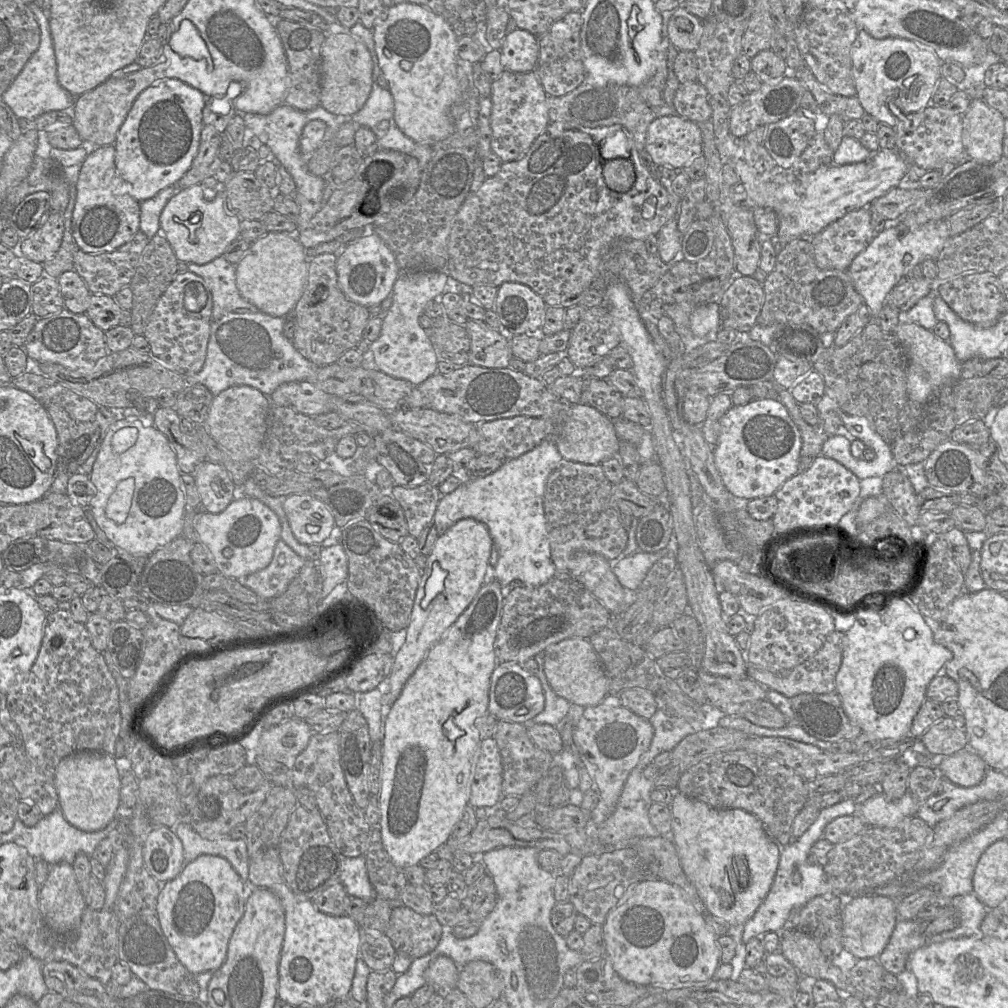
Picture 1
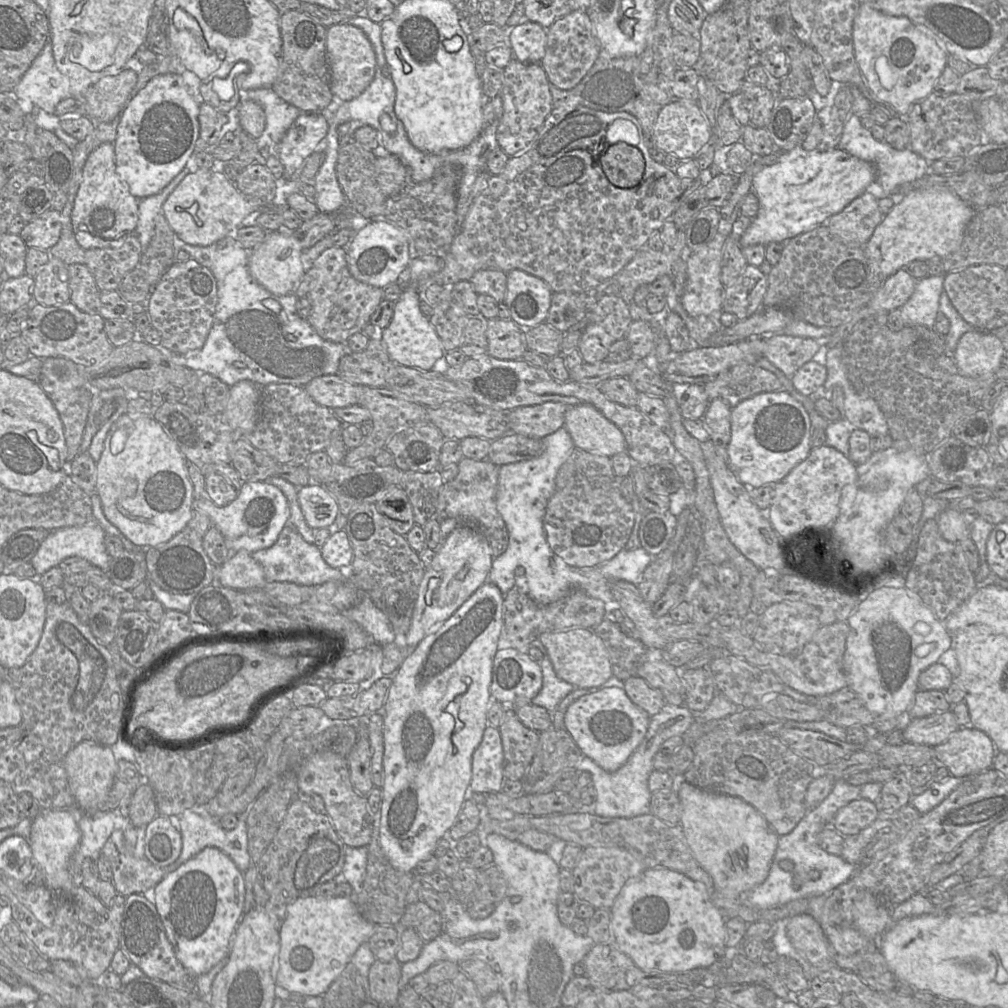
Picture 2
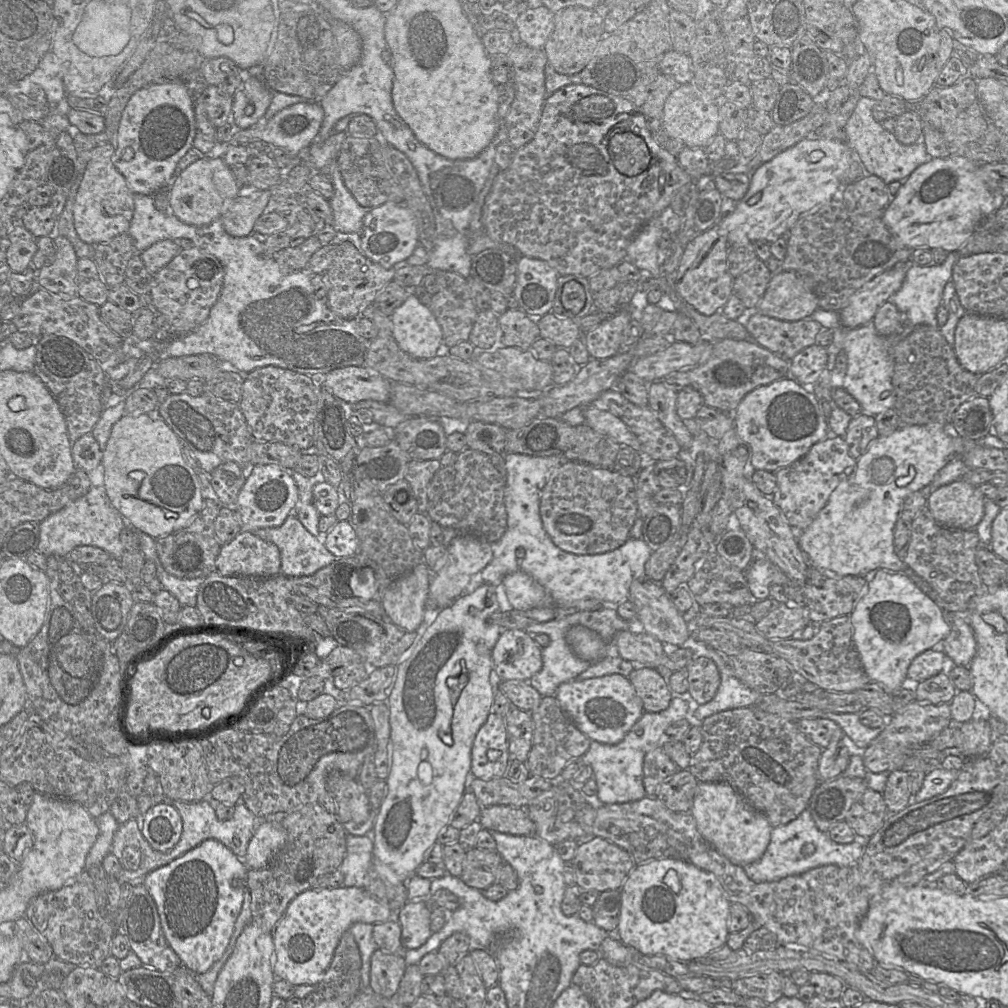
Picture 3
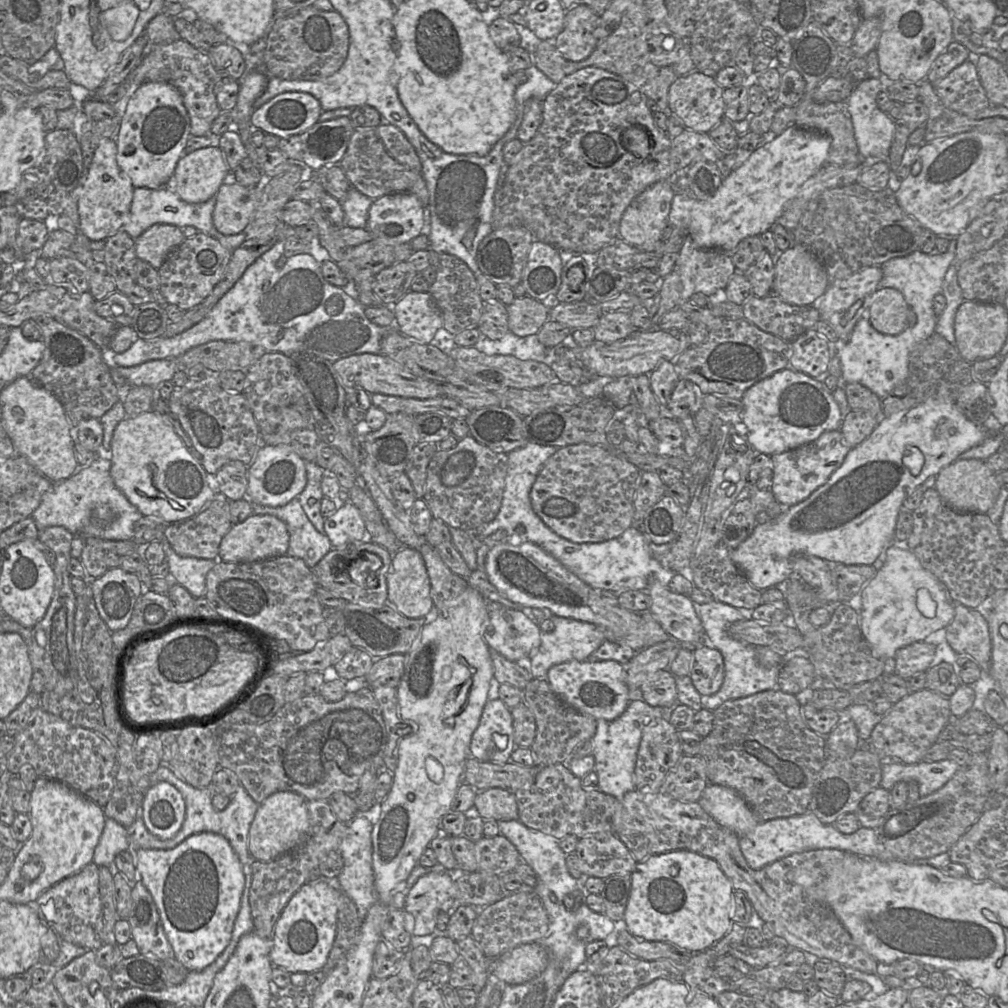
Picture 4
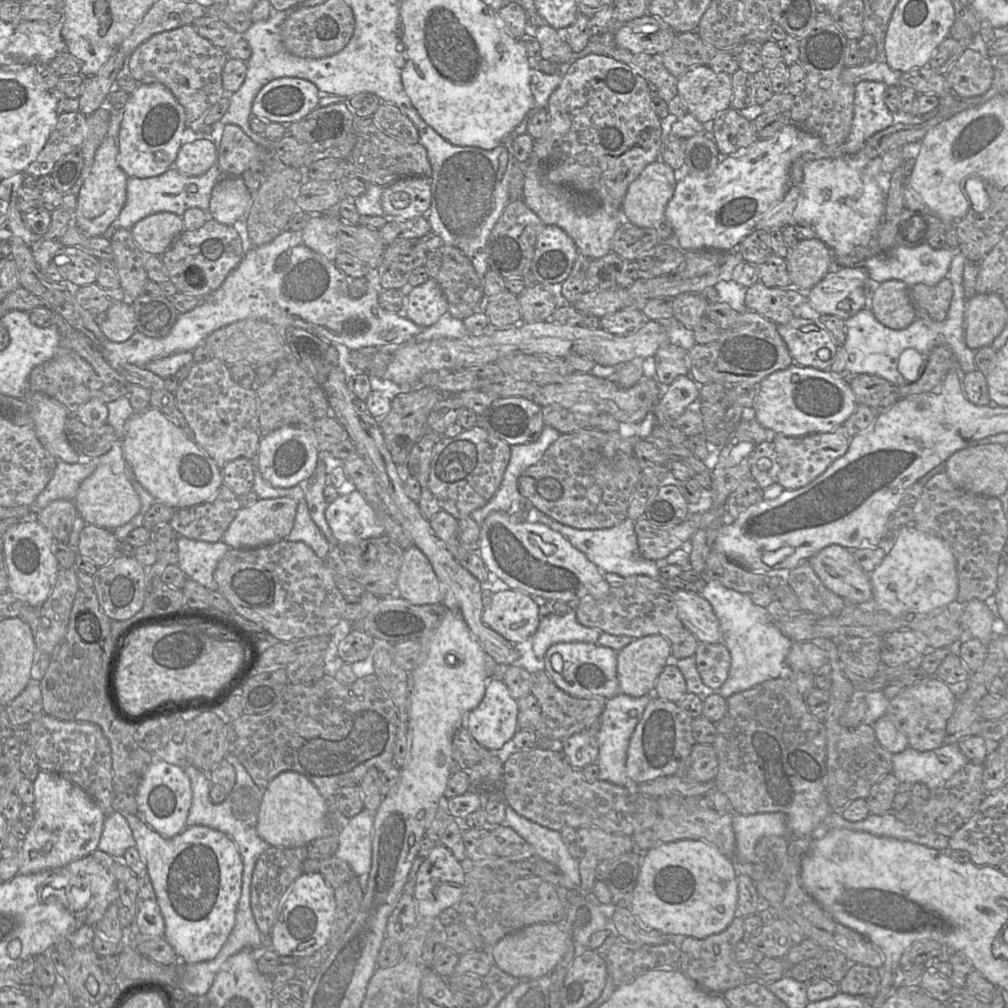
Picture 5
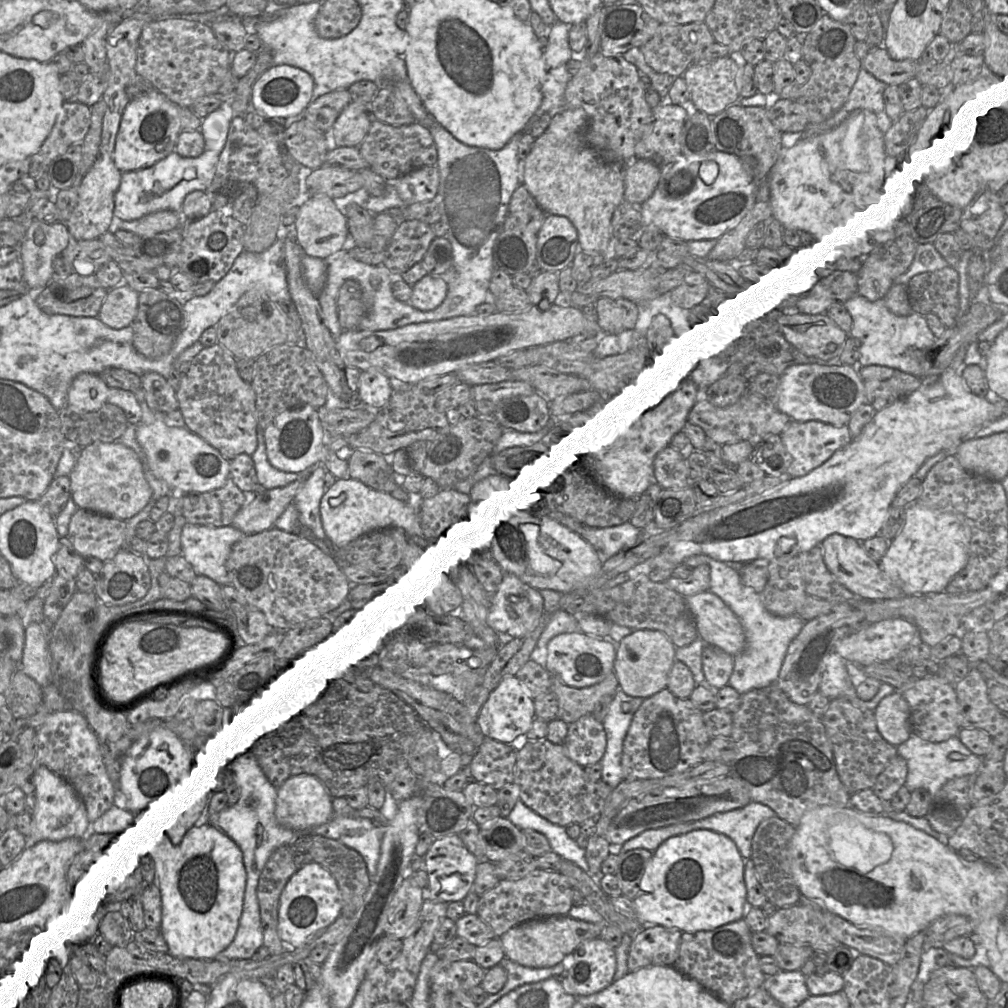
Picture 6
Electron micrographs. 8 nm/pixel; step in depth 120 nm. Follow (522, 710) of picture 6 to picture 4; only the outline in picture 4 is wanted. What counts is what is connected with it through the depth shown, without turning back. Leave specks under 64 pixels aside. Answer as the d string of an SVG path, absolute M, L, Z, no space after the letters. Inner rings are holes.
M488 699L479 724L472 734L470 756L505 764L515 748L511 709L499 699Z

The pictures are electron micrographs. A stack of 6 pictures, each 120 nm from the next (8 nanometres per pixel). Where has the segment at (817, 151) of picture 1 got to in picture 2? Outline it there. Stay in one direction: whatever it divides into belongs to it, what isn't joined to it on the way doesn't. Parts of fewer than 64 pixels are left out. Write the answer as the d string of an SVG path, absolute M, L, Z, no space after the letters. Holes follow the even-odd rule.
M834 106L815 113L813 123L801 146L807 151L825 152L838 147L844 129Z

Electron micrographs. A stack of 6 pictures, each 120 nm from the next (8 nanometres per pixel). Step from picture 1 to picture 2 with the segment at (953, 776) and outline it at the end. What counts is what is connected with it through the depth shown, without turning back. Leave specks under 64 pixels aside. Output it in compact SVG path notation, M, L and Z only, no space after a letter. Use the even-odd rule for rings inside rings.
M969 725L959 727L943 744L934 747L933 762L946 767L951 776L963 780L992 768L995 755L996 748L991 738L983 731Z

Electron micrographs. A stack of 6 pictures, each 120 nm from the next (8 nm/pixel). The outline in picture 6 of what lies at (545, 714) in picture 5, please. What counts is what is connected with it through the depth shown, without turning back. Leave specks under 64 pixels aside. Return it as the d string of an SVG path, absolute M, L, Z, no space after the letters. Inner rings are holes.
M614 671L601 682L585 688L568 686L554 676L550 683L550 690L558 699L558 718L567 724L584 715L592 714L598 701L605 695L614 695L618 687Z

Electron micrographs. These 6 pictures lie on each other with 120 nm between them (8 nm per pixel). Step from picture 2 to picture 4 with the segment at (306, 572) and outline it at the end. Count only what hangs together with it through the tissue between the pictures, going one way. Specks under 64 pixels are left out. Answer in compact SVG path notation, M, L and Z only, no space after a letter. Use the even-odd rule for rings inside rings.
M297 497L277 507L253 504L253 514L269 514L282 520L289 533L286 555L302 559L310 568L332 549L329 538L313 526Z

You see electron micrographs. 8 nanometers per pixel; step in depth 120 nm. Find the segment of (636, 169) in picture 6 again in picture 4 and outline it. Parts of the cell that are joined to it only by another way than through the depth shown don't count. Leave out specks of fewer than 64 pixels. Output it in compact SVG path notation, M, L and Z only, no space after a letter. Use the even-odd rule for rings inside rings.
M667 180L656 182L645 189L625 210L619 237L642 251L653 252L668 224L674 194L673 185Z

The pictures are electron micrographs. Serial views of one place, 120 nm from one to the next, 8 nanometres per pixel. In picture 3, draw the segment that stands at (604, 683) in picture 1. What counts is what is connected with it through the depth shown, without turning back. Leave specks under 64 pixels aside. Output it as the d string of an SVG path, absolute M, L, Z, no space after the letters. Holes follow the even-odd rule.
M572 626L566 633L566 640L579 658L590 663L597 662L608 655L608 643L585 626Z

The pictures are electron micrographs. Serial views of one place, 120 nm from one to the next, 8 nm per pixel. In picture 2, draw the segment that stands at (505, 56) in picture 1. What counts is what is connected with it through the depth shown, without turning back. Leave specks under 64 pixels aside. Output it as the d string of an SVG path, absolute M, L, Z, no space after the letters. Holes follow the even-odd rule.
M529 20L513 28L506 25L506 40L515 59L524 63L540 63L545 54L547 29Z

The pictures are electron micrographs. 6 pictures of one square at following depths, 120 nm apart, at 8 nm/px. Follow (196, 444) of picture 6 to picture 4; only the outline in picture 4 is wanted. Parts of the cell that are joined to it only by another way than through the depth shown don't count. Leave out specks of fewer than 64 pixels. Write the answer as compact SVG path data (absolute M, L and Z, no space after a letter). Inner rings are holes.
M153 409L135 416L126 416L115 427L111 439L110 475L115 486L126 496L142 516L156 516L166 524L187 520L198 514L215 496L215 476L208 474L202 464L184 446L170 422L170 414Z

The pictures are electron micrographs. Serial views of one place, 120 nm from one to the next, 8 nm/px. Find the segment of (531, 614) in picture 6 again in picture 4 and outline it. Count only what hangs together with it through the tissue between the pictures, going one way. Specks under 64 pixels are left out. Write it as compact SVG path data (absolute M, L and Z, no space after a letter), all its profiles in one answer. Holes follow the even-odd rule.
M502 606L490 611L490 623L484 634L489 650L495 650L511 661L533 657L540 645L540 625L523 612Z

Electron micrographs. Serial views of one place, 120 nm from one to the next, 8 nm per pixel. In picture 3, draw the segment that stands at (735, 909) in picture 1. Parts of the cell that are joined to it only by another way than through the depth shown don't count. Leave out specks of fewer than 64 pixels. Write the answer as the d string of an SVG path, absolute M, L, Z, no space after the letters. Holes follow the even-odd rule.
M699 783L690 813L701 836L735 865L758 861L769 845L773 827L767 817L727 783Z

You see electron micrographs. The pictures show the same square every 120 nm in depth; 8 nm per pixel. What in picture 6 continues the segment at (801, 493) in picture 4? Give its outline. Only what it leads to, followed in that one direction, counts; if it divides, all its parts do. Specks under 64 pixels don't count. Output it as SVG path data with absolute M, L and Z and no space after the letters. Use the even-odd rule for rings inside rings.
M791 420L780 434L789 454L790 465L786 475L794 478L808 474L827 461L834 452L848 445L853 437L848 425L834 426L817 420L797 422Z

